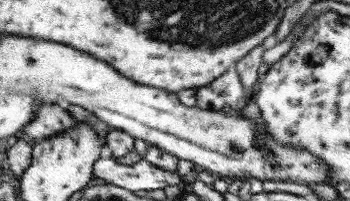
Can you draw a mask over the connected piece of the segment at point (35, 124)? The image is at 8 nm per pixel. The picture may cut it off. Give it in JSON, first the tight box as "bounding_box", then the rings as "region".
{"bounding_box":[22,101,78,141],"region":[[[45,101],[40,103],[36,118],[22,131],[34,141],[38,141],[74,128],[77,124],[78,121],[66,110],[64,104]]]}

